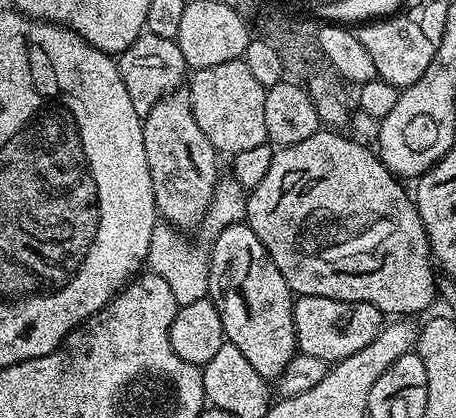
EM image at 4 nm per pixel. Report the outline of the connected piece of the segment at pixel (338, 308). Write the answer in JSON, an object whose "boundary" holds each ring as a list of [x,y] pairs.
{"boundary":[[[318,295],[297,296],[292,303],[292,318],[297,350],[325,363],[335,363],[354,355],[354,351],[362,351],[362,347],[374,343],[386,324],[385,314],[370,303],[326,299]]]}

